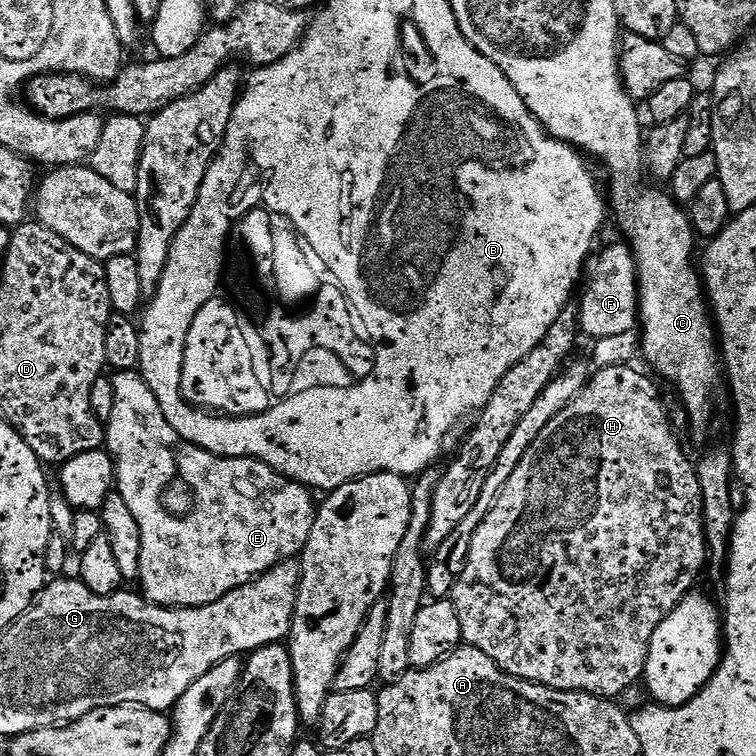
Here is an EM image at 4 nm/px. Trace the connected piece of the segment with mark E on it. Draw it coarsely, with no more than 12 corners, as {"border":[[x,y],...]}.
{"border":[[139,371],[106,451],[139,591],[201,608],[299,557],[313,493],[180,439]]}

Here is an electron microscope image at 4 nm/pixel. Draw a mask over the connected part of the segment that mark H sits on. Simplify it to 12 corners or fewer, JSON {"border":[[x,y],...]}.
{"border":[[624,364],[534,438],[450,597],[519,680],[623,697],[708,544]]}

